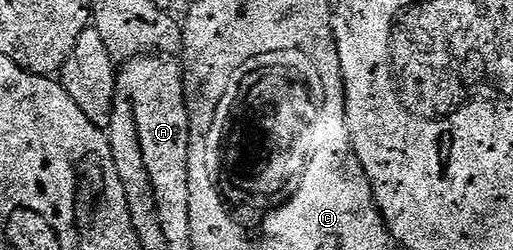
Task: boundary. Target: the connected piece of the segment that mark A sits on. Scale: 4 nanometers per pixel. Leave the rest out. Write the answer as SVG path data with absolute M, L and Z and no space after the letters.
M169 55L132 57L124 62L119 73L120 80L125 80L124 88L135 111L135 127L139 127L139 147L143 147L143 163L151 178L151 191L156 191L157 185L189 185L189 112L185 102L185 74L182 66L173 61L176 60Z

